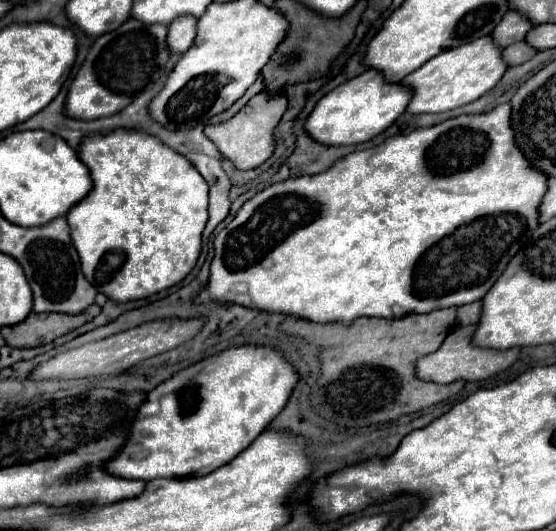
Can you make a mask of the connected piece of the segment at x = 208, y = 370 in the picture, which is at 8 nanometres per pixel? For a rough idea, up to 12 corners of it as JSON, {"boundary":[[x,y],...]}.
{"boundary":[[275,349],[209,355],[149,391],[125,479],[207,475],[285,409]]}

